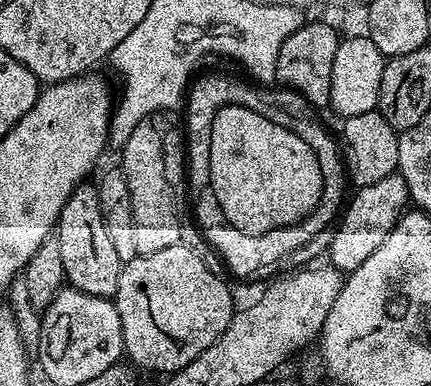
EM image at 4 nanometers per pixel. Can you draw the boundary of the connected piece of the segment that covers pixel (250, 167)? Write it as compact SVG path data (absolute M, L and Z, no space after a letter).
M224 105L214 115L210 131L210 179L207 184L218 199L218 207L222 207L222 215L226 215L238 231L246 231L246 235L262 235L278 227L297 225L302 218L310 216L320 198L324 180L314 151L310 151L294 131L286 131L286 127L259 108Z

